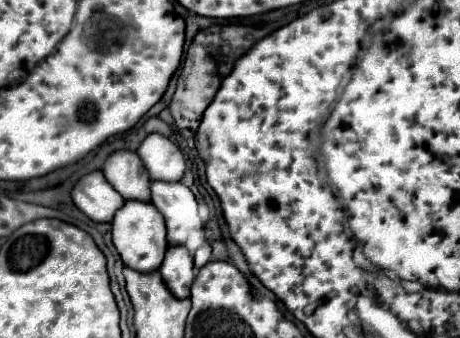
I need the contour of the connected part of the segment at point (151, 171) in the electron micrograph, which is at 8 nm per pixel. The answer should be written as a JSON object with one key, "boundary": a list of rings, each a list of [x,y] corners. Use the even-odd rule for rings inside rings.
{"boundary":[[[149,134],[137,148],[139,158],[145,164],[149,180],[177,182],[183,178],[185,160],[181,150],[161,134]]]}

